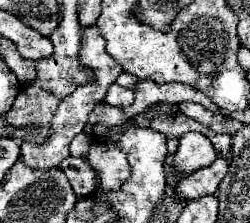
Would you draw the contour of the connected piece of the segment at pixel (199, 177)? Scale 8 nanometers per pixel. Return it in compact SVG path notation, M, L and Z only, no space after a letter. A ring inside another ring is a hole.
M219 155L209 167L195 171L189 177L183 177L175 189L181 195L185 195L185 199L197 199L197 197L213 195L217 191L217 185L221 183L221 179L229 171L229 161L231 161L231 155L227 155L227 157Z

